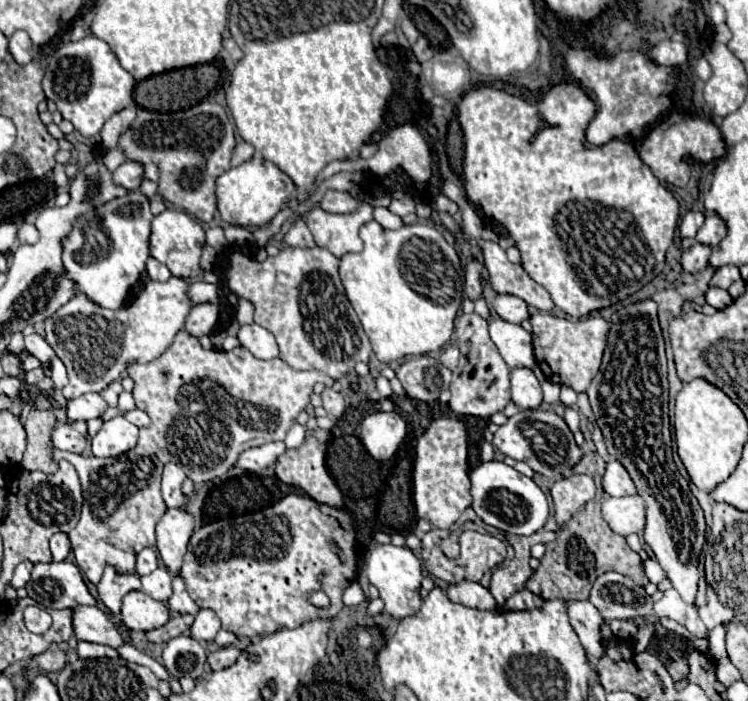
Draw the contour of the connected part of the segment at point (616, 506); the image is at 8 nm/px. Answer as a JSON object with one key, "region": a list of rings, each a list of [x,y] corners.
{"region":[[[638,494],[606,498],[602,502],[602,514],[612,532],[624,538],[628,534],[640,534],[646,524],[646,504]]]}

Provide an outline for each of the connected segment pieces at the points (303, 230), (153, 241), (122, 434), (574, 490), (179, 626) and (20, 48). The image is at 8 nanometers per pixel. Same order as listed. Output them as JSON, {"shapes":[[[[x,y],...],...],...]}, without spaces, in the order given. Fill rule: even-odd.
{"shapes":[[[[298,220],[290,226],[290,230],[284,236],[288,246],[314,246],[314,238],[306,226],[304,220]]],[[[166,208],[162,214],[154,216],[152,238],[150,238],[150,254],[158,262],[162,262],[174,276],[184,278],[184,280],[198,278],[198,274],[202,272],[200,260],[202,260],[204,246],[206,246],[206,230],[188,212],[176,210],[176,208]]],[[[116,416],[98,430],[92,438],[94,456],[120,456],[134,448],[138,442],[138,428],[130,424],[124,416]]],[[[574,474],[574,476],[558,480],[552,486],[550,494],[552,494],[552,500],[556,504],[556,520],[562,524],[562,522],[570,520],[570,516],[578,508],[582,508],[588,500],[594,498],[596,486],[594,486],[594,480],[590,476]]],[[[192,614],[174,616],[174,618],[170,618],[168,624],[164,624],[162,628],[148,632],[146,638],[148,638],[150,642],[154,642],[154,644],[164,644],[164,642],[168,642],[168,640],[180,636],[180,634],[186,634],[186,632],[190,630],[190,626],[192,626],[192,620],[194,620]]],[[[18,30],[12,38],[10,38],[10,44],[8,44],[8,50],[10,54],[14,56],[14,60],[18,64],[28,64],[34,56],[34,46],[30,42],[30,36],[24,32],[24,30]]]]}

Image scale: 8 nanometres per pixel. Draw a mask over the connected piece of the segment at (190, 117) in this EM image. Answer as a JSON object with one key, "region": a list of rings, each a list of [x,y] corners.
{"region":[[[212,98],[180,112],[150,112],[138,108],[134,124],[120,136],[118,146],[130,160],[154,162],[160,166],[158,192],[160,196],[190,214],[200,222],[210,222],[216,216],[216,178],[230,166],[236,146],[234,126],[226,110]]]}

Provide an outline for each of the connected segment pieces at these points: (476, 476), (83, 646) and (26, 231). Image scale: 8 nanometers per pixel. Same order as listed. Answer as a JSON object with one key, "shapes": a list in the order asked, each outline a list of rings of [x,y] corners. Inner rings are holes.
{"shapes":[[[[492,460],[476,466],[470,474],[470,480],[472,480],[472,498],[474,498],[472,508],[486,524],[516,536],[530,536],[540,528],[544,528],[550,516],[550,508],[544,492],[536,486],[532,478],[526,478],[524,474],[506,466],[504,462]]],[[[78,642],[78,656],[80,658],[116,658],[118,652],[110,646],[92,644],[92,642]]],[[[24,224],[18,230],[18,240],[22,244],[36,244],[36,240],[40,240],[40,234],[38,234],[38,230],[36,230],[34,224]]]]}

